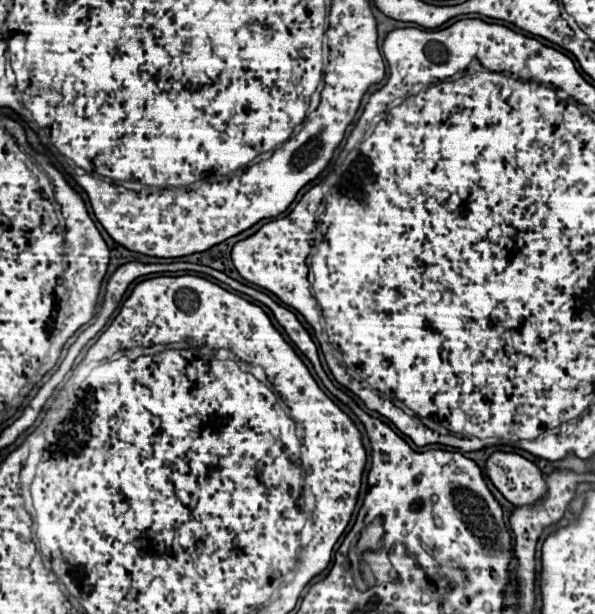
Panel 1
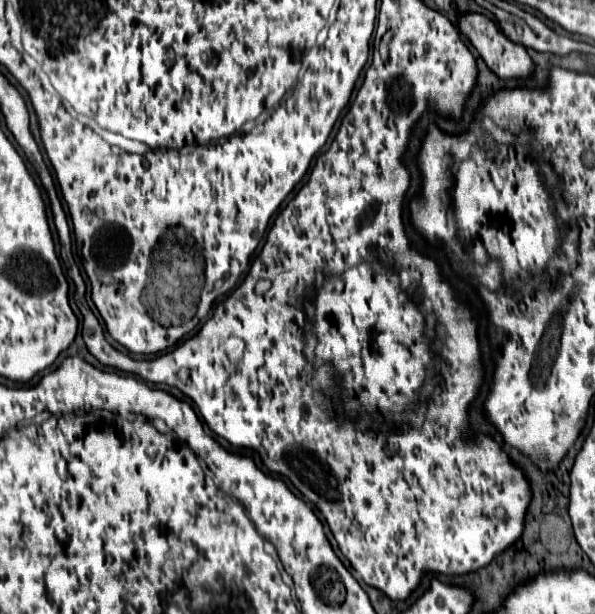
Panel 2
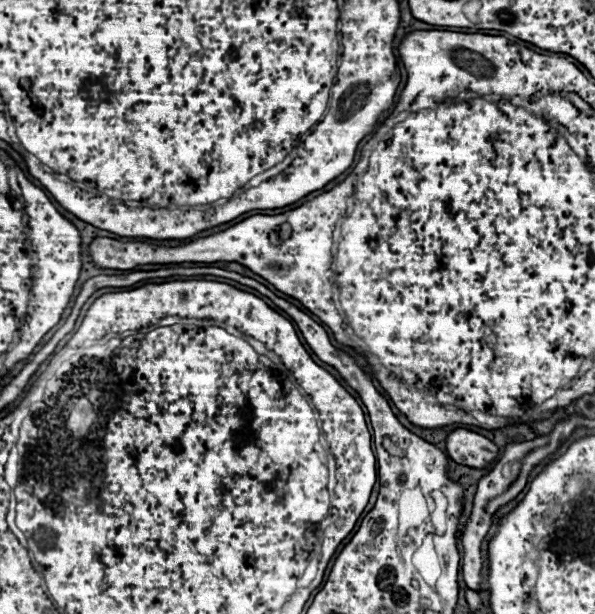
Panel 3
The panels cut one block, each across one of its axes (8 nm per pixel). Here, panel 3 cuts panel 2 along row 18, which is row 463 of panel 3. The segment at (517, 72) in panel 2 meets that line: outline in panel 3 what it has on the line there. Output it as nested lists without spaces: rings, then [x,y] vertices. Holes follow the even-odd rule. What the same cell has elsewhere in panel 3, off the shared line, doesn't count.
[[[462,428],[448,434],[446,448],[448,448],[448,456],[454,462],[470,468],[486,468],[500,454],[498,446],[492,440]]]

